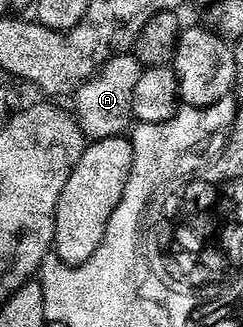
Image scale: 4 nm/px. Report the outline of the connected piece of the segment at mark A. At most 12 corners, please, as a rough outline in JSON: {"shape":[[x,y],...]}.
{"shape":[[122,53],[77,88],[86,140],[122,134],[142,66]]}

